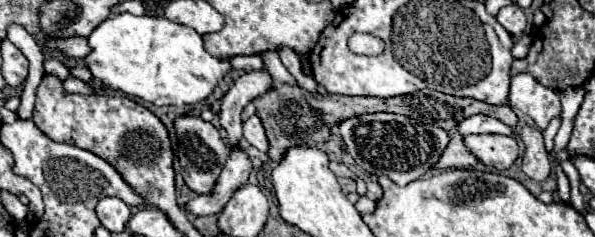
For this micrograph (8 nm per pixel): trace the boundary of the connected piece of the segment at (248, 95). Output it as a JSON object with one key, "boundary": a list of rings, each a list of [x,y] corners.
{"boundary":[[[267,70],[247,72],[241,74],[229,88],[229,92],[221,100],[221,112],[219,122],[221,128],[227,132],[227,144],[229,148],[237,148],[243,134],[241,134],[241,110],[245,104],[249,104],[253,98],[265,94],[273,86],[273,78]]]}

